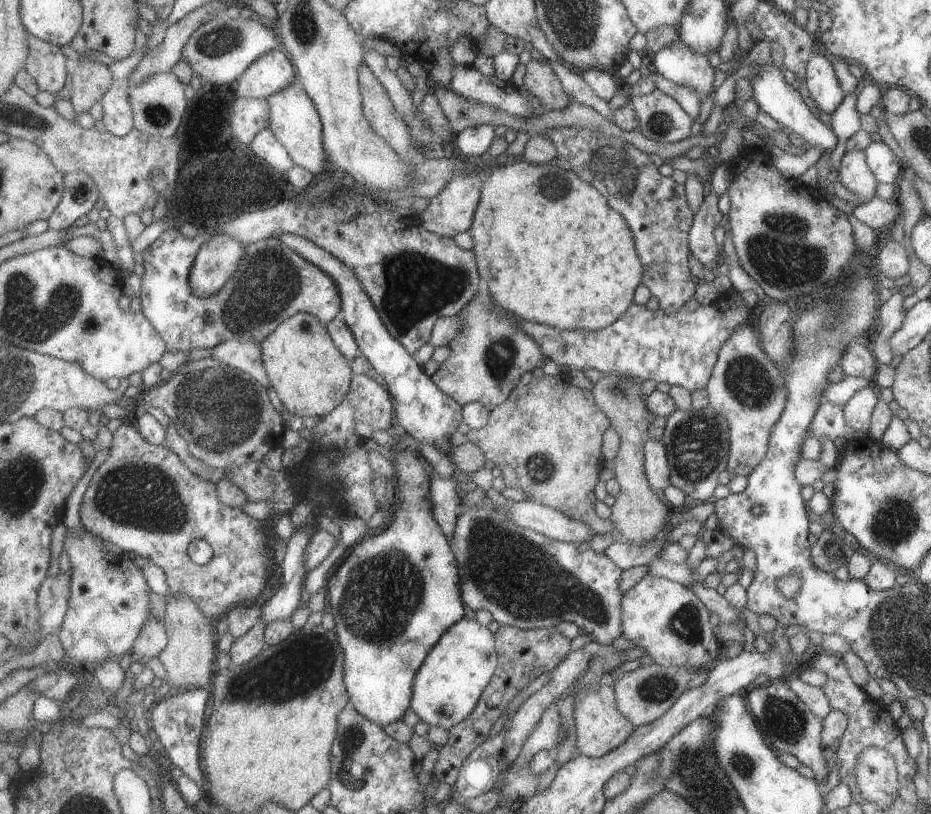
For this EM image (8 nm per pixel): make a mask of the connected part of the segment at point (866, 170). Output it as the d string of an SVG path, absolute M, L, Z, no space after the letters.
M848 150L843 154L838 168L838 179L862 202L870 202L876 197L878 180L866 162L863 150Z

